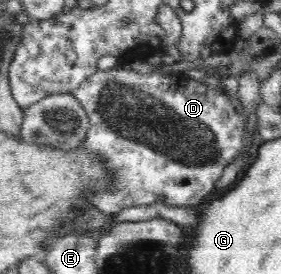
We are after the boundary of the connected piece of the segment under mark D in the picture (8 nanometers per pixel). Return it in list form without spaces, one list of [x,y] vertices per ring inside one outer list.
[[[123,69],[121,72],[115,72],[117,78],[105,80],[105,78],[91,78],[81,83],[77,88],[72,90],[72,95],[83,105],[85,112],[90,120],[90,127],[87,131],[85,140],[80,145],[87,153],[95,153],[95,155],[107,156],[107,164],[111,166],[109,170],[113,170],[115,166],[115,174],[117,174],[117,190],[115,192],[103,192],[103,194],[95,194],[93,196],[93,206],[97,206],[101,212],[105,214],[117,214],[130,206],[149,206],[153,202],[161,202],[167,206],[193,206],[197,208],[199,202],[211,193],[215,188],[215,182],[223,176],[225,166],[229,166],[231,162],[235,162],[235,158],[243,154],[245,151],[245,126],[247,118],[237,113],[231,97],[224,91],[213,89],[207,83],[201,83],[194,79],[186,79],[182,74],[159,74],[158,72],[150,72],[141,74],[135,72],[135,69]]]

